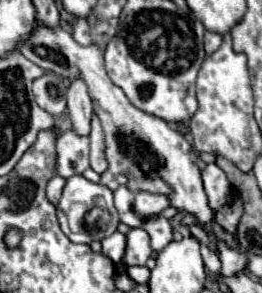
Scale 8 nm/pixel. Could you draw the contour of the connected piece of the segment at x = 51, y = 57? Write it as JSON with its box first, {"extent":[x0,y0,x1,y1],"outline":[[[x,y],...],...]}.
{"extent":[21,24,241,250],"outline":[[[39,24],[29,42],[21,46],[21,54],[25,54],[25,58],[33,64],[41,66],[45,72],[51,70],[67,80],[81,78],[87,84],[89,96],[93,100],[93,112],[99,116],[105,134],[105,158],[109,166],[101,174],[103,186],[111,190],[127,186],[131,192],[165,194],[169,198],[169,206],[191,214],[205,232],[217,234],[217,238],[225,238],[233,250],[241,250],[241,246],[237,246],[237,234],[227,232],[215,220],[215,212],[211,210],[203,188],[201,172],[195,164],[197,152],[193,146],[177,130],[169,128],[165,120],[145,114],[127,100],[123,90],[107,76],[103,52],[97,46],[81,46],[63,28],[47,28]]]}

